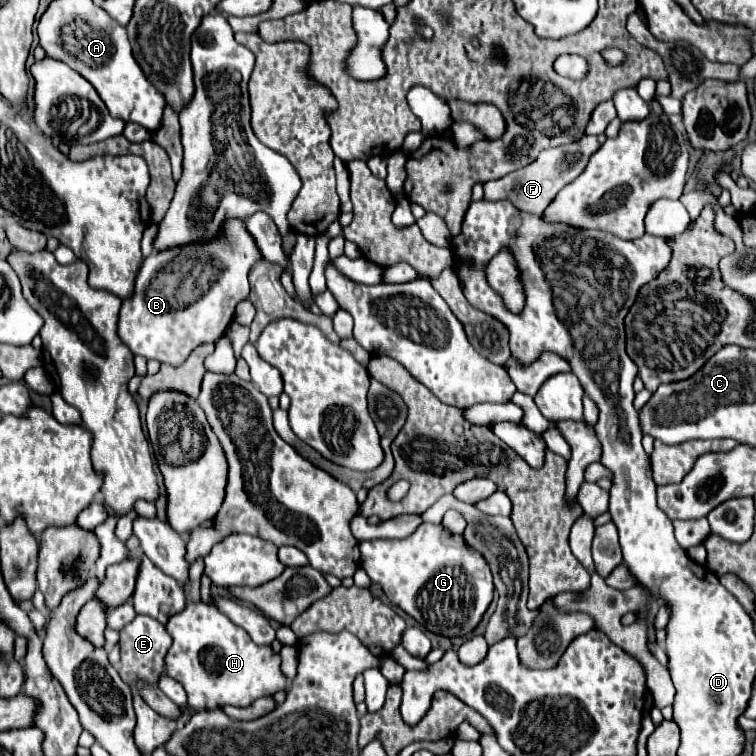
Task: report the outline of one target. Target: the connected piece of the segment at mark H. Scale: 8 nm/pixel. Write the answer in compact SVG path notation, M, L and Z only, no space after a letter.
M189 602L183 612L175 614L167 622L167 632L173 638L171 648L165 656L165 674L179 680L187 692L187 706L193 710L213 710L225 704L249 706L261 696L273 696L279 690L287 690L287 678L281 672L281 656L271 648L271 644L255 644L243 628L235 626L225 614L205 602Z

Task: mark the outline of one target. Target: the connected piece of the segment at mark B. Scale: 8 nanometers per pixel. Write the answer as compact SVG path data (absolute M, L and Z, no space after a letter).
M227 218L223 222L221 232L207 242L175 246L147 256L141 266L141 272L137 274L135 296L123 300L121 306L121 316L119 316L121 340L131 348L135 356L141 354L147 360L157 358L159 362L169 362L169 364L185 362L197 344L209 340L215 342L225 334L225 330L233 320L235 306L249 296L249 278L247 278L249 270L261 258L263 256L255 244L255 238L249 234L245 222L239 218Z

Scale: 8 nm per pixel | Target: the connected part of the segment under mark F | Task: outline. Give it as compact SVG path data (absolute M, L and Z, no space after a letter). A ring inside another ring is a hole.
M585 134L581 140L575 140L571 144L543 150L539 154L539 158L535 162L531 162L529 166L515 170L499 180L487 182L485 184L485 198L489 198L489 200L505 200L507 198L507 200L513 200L513 204L517 204L517 208L521 208L525 212L543 212L553 202L557 192L563 186L567 186L569 182L573 182L585 170L589 156L593 152L597 152L605 140L607 140L605 134L597 134L597 136Z

